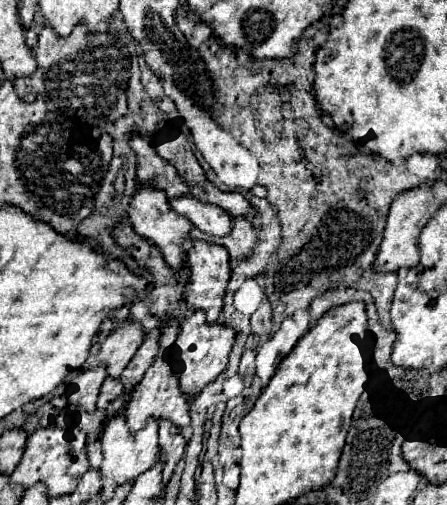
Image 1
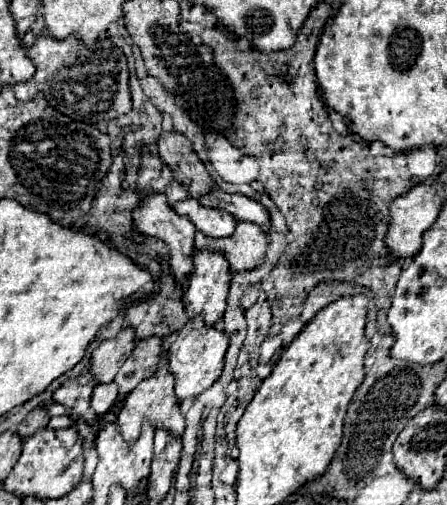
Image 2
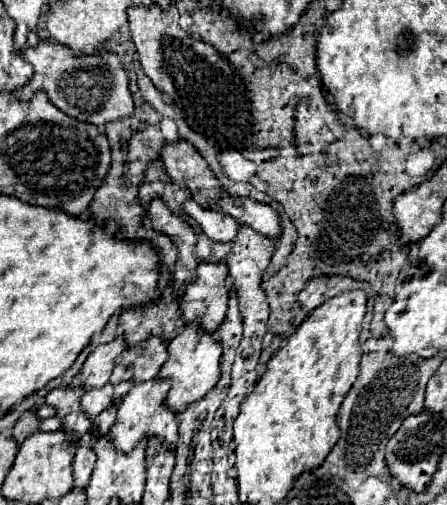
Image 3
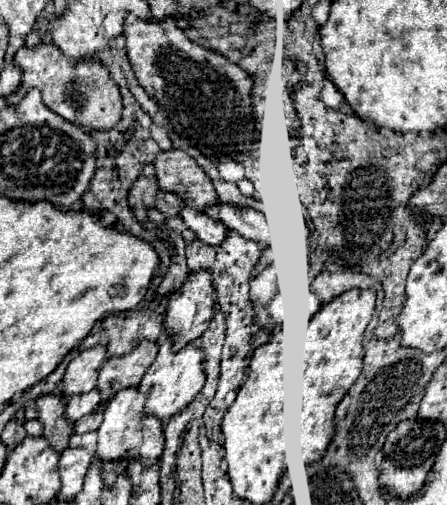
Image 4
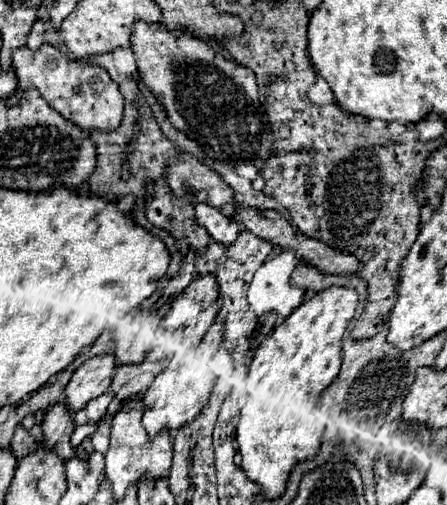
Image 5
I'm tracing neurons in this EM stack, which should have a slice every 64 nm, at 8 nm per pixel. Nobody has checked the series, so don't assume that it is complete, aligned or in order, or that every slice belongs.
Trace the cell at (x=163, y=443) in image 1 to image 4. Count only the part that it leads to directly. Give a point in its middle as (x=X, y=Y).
(x=145, y=479)

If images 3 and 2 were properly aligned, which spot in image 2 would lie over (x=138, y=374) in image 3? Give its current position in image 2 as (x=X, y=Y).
(x=138, y=374)

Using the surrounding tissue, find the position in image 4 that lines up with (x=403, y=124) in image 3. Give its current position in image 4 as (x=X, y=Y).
(x=410, y=123)

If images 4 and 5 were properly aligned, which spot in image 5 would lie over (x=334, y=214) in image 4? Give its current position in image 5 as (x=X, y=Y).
(x=315, y=212)

